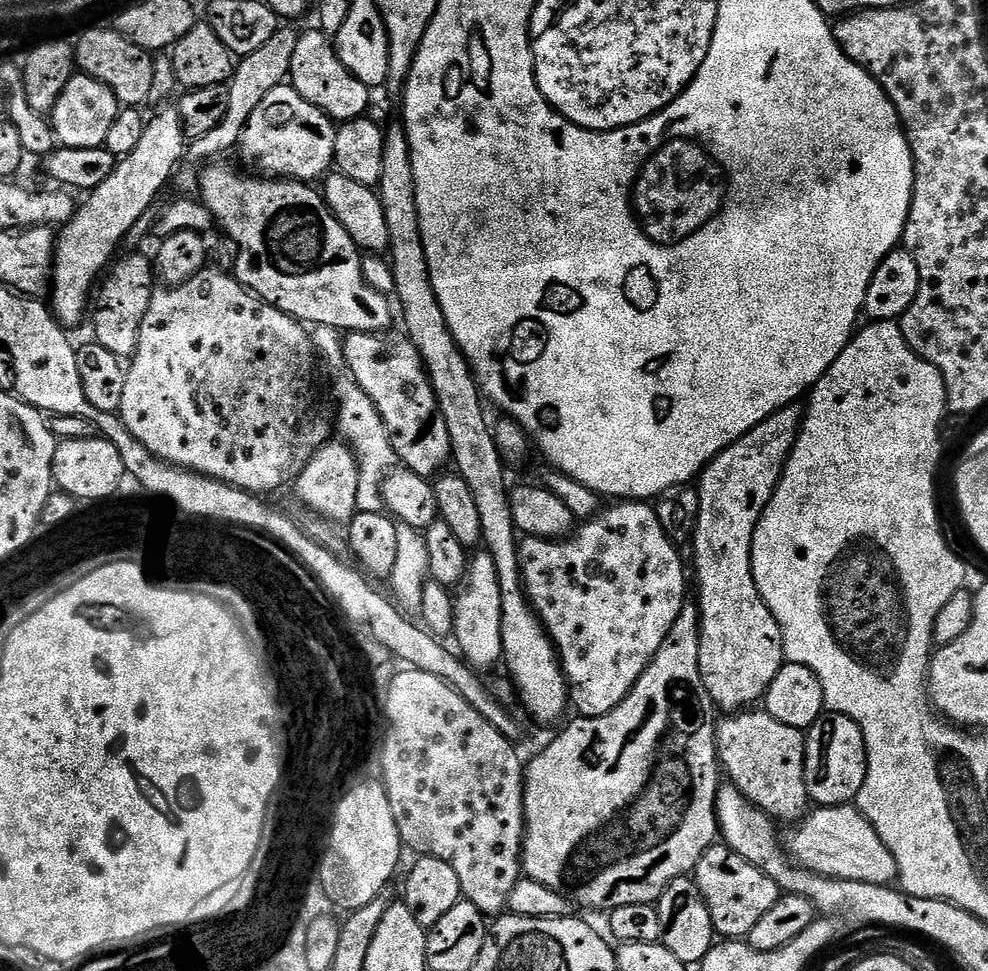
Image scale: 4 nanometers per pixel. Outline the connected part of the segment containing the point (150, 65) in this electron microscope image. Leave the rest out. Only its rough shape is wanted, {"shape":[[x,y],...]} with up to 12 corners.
{"shape":[[115,27],[75,41],[76,67],[126,108],[149,103],[153,53]]}

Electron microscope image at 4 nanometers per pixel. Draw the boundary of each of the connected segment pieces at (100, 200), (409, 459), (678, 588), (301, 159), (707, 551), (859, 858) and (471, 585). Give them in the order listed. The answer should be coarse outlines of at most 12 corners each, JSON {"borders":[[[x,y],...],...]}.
{"borders":[[[160,106],[59,229],[50,307],[72,330],[186,141]],[[350,332],[343,363],[397,461],[431,481],[450,430],[403,335]],[[613,503],[520,576],[580,716],[621,704],[685,606],[655,507]],[[283,83],[240,135],[245,169],[316,182],[337,125]],[[792,402],[698,477],[700,669],[724,714],[786,662],[754,530],[796,445]],[[855,806],[817,807],[786,840],[801,868],[885,886],[900,871]],[[486,550],[469,559],[453,610],[459,655],[504,658],[502,586]]]}

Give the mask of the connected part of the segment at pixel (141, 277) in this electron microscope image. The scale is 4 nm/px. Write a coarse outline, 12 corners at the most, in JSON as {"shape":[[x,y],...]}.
{"shape":[[124,256],[107,269],[91,313],[95,343],[136,352],[154,264]]}

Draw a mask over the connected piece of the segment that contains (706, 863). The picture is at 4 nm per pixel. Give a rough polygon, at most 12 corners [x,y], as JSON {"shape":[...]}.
{"shape":[[717,842],[694,879],[715,935],[744,938],[780,888]]}

